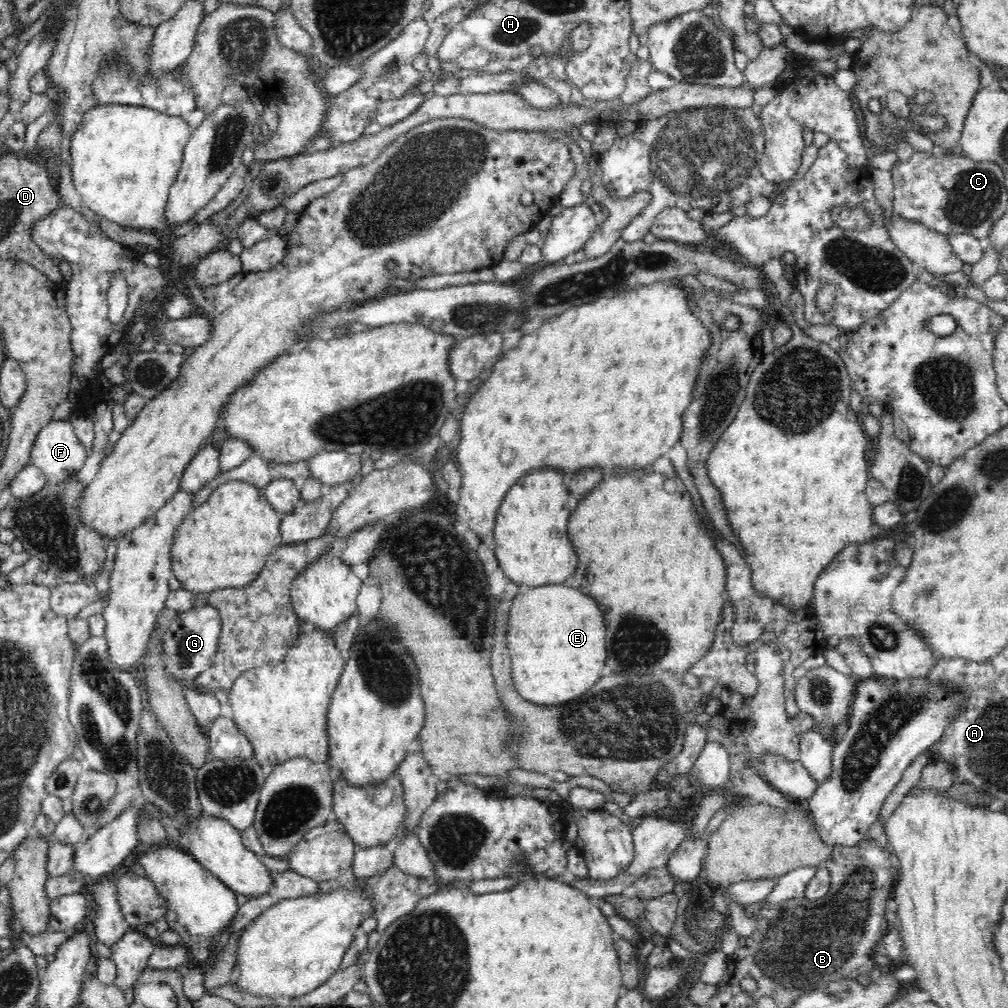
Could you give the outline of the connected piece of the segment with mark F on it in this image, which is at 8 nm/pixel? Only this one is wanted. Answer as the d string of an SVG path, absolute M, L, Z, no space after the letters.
M52 419L38 432L30 462L44 472L48 484L56 485L77 478L89 453L70 419Z

